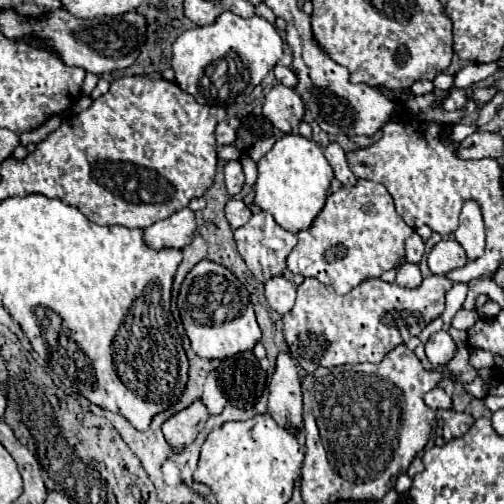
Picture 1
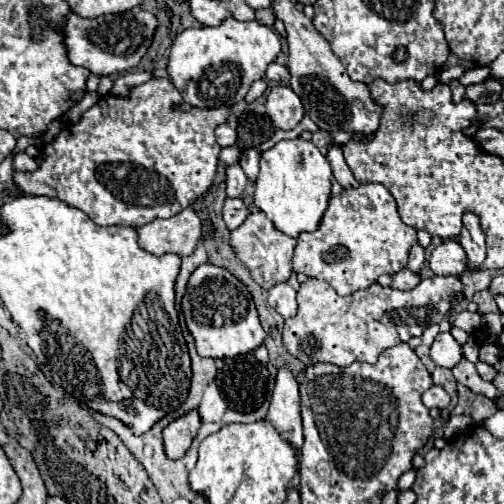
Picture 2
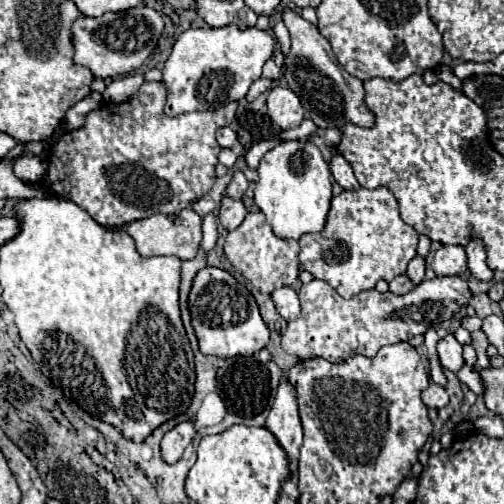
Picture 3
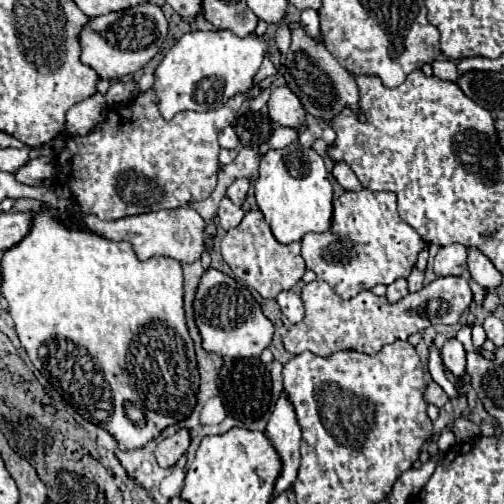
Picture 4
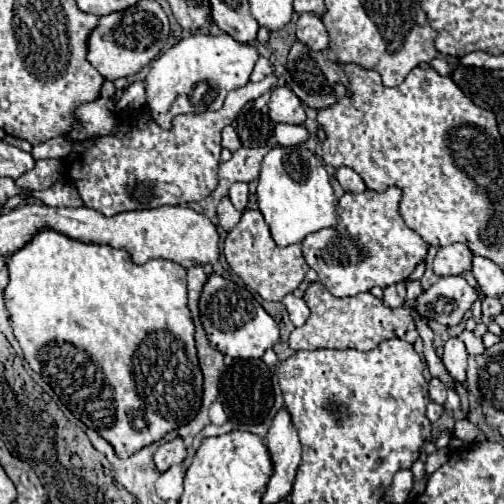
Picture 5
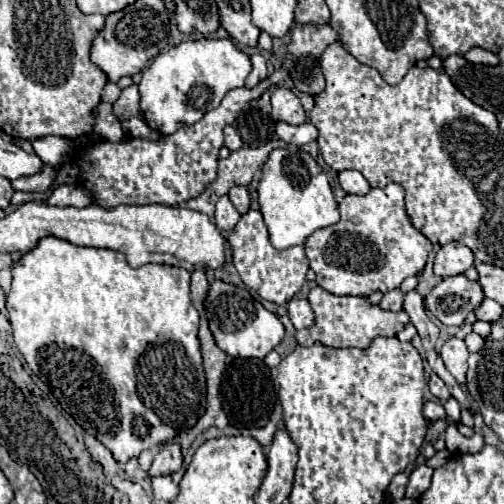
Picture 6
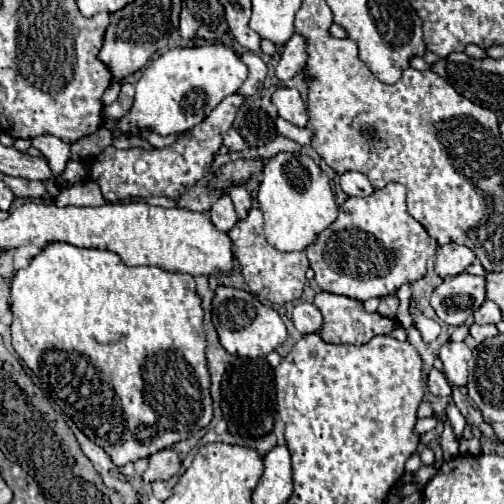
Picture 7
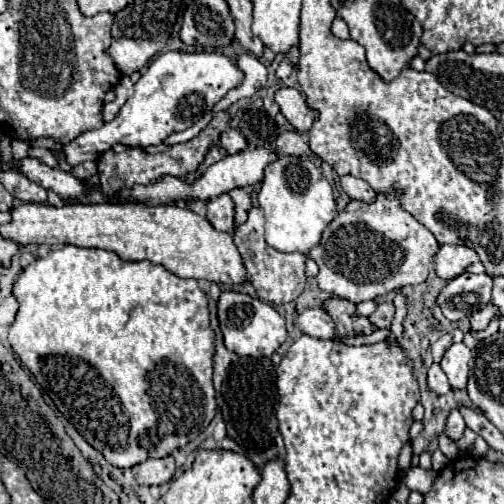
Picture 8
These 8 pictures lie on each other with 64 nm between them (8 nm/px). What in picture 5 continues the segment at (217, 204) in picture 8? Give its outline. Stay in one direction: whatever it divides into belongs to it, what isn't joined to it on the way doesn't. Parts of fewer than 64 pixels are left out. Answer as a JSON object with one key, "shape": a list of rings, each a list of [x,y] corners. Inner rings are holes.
{"shape":[[[222,198],[220,200],[220,204],[218,204],[218,224],[228,232],[228,230],[232,230],[238,222],[240,222],[240,218],[242,218],[242,214],[232,206],[232,202],[230,202],[230,198]]]}

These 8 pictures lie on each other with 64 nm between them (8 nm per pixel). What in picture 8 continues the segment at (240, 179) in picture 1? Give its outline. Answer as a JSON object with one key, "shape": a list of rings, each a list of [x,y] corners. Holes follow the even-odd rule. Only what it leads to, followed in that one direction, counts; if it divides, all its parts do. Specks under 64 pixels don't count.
{"shape":[[[236,188],[230,192],[234,204],[236,204],[236,226],[242,226],[248,218],[248,210],[252,208],[252,202],[250,202],[250,196],[242,190],[242,188]]]}

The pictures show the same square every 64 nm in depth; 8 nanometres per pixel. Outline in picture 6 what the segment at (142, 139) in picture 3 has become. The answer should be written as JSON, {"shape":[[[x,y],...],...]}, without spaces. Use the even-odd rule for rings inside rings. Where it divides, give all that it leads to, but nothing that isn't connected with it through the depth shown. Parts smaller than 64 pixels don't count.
{"shape":[[[296,24],[292,30],[292,38],[288,48],[286,62],[282,64],[282,70],[276,70],[272,76],[268,76],[264,82],[260,82],[256,88],[236,88],[228,92],[218,108],[204,114],[204,118],[192,126],[184,126],[172,136],[162,136],[160,142],[150,142],[142,138],[128,138],[122,144],[114,144],[108,140],[98,142],[96,146],[90,146],[86,154],[76,156],[74,162],[80,166],[80,182],[88,192],[94,194],[94,200],[98,206],[114,208],[118,204],[182,204],[198,194],[202,194],[216,178],[218,168],[218,152],[224,144],[224,128],[236,120],[244,104],[258,98],[262,92],[266,92],[272,84],[278,84],[286,80],[286,72],[292,68],[294,52],[302,54],[306,58],[316,58],[328,44],[336,42],[338,34],[332,26],[320,26],[312,28],[306,24]]]}

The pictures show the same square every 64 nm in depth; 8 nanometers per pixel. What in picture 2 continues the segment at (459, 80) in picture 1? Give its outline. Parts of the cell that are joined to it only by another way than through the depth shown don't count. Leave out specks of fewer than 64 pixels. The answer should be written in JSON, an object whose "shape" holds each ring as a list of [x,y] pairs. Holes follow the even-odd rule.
{"shape":[[[473,66],[461,76],[459,82],[462,82],[462,85],[466,87],[470,84],[483,82],[488,77],[490,77],[490,68],[487,66]]]}

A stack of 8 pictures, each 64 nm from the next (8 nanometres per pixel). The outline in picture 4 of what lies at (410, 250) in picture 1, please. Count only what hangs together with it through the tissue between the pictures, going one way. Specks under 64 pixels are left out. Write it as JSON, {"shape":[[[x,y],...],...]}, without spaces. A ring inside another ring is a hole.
{"shape":[[[414,268],[412,274],[408,276],[408,292],[422,290],[422,282],[424,282],[424,274],[418,268]]]}

